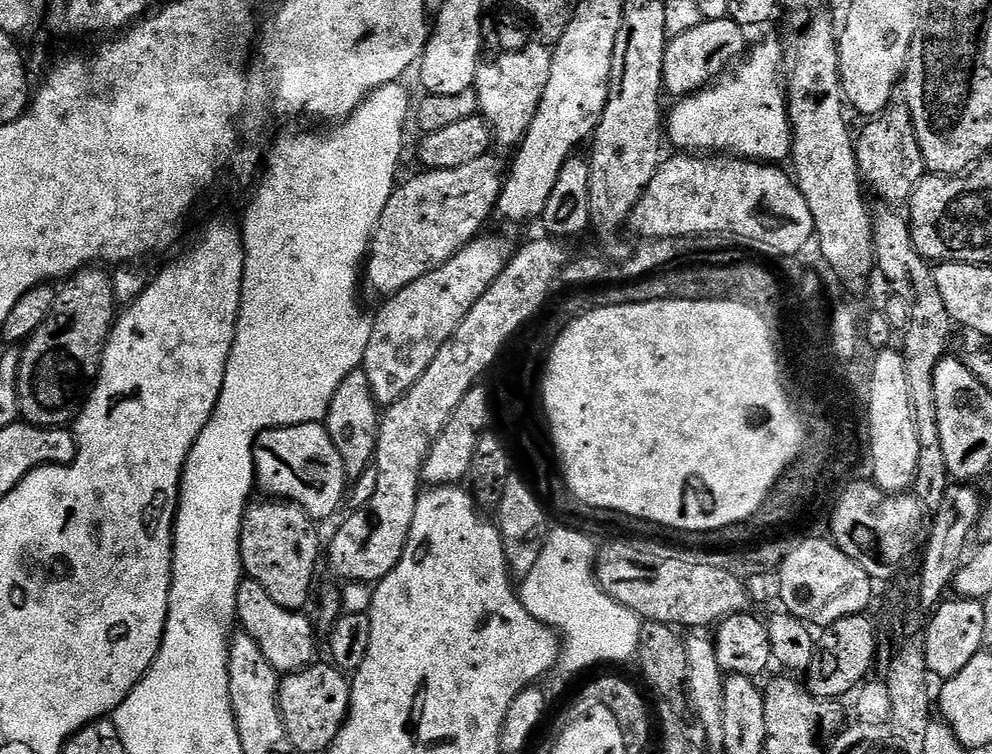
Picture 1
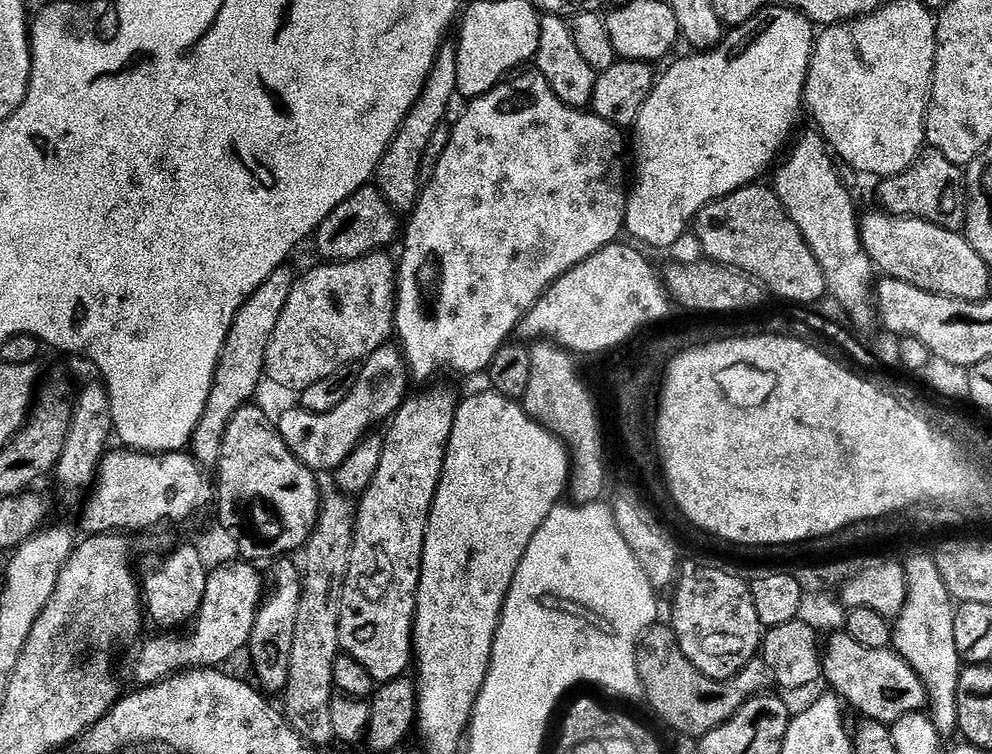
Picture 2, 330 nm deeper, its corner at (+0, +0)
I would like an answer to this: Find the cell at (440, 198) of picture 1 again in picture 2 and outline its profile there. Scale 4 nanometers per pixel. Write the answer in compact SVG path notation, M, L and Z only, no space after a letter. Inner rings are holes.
M381 250L357 260L324 262L321 268L312 268L297 279L290 290L290 298L286 298L282 318L278 318L278 326L274 326L274 334L266 350L264 370L269 381L272 379L280 388L303 390L314 386L314 382L322 382L322 378L340 368L359 365L389 343L388 335L393 335L396 322L398 264L388 254Z

